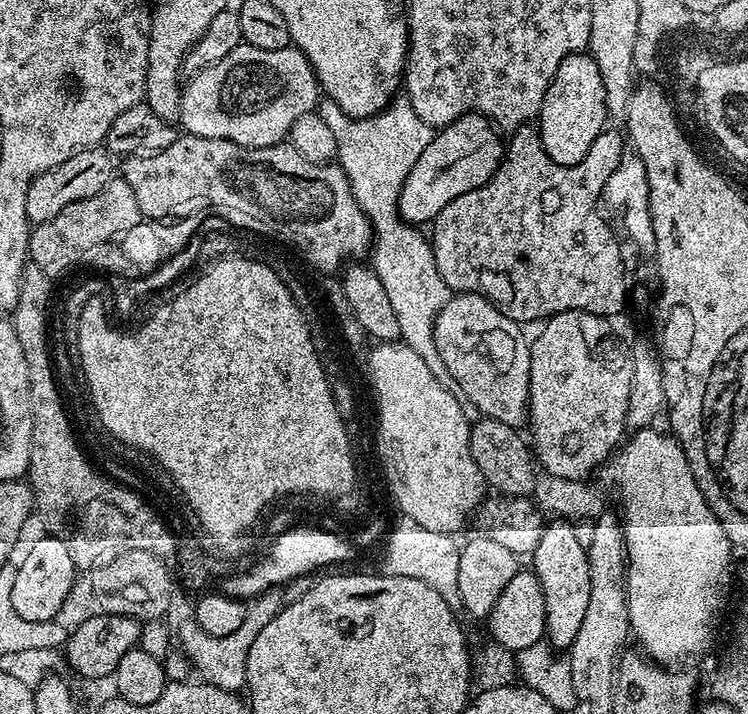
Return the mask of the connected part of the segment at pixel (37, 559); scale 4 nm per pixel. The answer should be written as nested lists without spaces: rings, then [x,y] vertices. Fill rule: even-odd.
[[[47,534],[41,535],[41,540],[36,540],[28,548],[28,553],[16,564],[17,574],[14,579],[14,587],[11,589],[11,605],[19,617],[28,622],[46,623],[55,621],[62,610],[62,604],[66,596],[70,594],[71,587],[74,586],[78,575],[78,569],[74,558],[70,558],[70,550],[66,550],[66,542],[59,540],[57,536]]]

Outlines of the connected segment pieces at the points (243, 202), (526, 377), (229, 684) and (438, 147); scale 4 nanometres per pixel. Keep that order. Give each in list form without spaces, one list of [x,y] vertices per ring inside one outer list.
[[[180,134],[170,146],[166,146],[166,150],[145,156],[129,156],[123,164],[122,178],[130,190],[134,190],[134,198],[138,198],[138,210],[142,210],[144,217],[152,222],[188,216],[191,212],[218,210],[229,225],[237,224],[240,228],[297,248],[320,274],[339,273],[349,262],[360,258],[363,252],[365,255],[374,243],[372,224],[358,206],[339,163],[315,164],[307,161],[288,142],[265,148],[243,148],[222,138]]]
[[[475,292],[456,294],[456,297],[454,297],[453,300],[448,300],[445,304],[443,301],[443,303],[439,305],[436,319],[432,321],[431,326],[439,363],[442,365],[442,368],[444,364],[445,370],[452,375],[453,381],[451,380],[451,383],[458,389],[459,395],[463,397],[467,403],[478,406],[481,417],[497,420],[498,422],[502,422],[506,426],[510,426],[517,430],[523,429],[523,427],[528,424],[528,387],[530,386],[530,340],[529,337],[524,337],[524,332],[520,329],[523,327],[521,327],[517,321],[506,318],[506,314],[499,312],[488,300],[487,296],[478,296]]]
[[[307,575],[296,577],[284,584],[283,587],[266,589],[264,593],[247,605],[249,608],[248,612],[243,613],[242,626],[238,626],[238,630],[234,630],[234,634],[225,636],[208,634],[206,630],[202,630],[202,626],[196,624],[195,619],[188,618],[188,621],[180,628],[181,645],[179,644],[179,647],[188,657],[188,661],[192,663],[195,675],[203,683],[213,684],[227,692],[239,693],[248,683],[246,658],[250,658],[250,646],[254,646],[254,638],[258,638],[259,632],[268,623],[274,622],[274,618],[278,618],[278,614],[286,605],[293,604],[298,598],[302,598],[304,591],[312,587],[313,583],[313,577]]]
[[[468,112],[439,129],[430,146],[422,150],[418,162],[414,162],[410,174],[406,174],[406,182],[402,182],[396,203],[402,219],[413,226],[431,225],[437,214],[454,202],[454,198],[462,198],[462,194],[470,194],[470,190],[478,190],[478,186],[490,182],[506,151],[505,141],[500,141],[499,135],[496,125],[478,112]]]

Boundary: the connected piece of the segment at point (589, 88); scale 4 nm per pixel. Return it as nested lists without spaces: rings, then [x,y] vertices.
[[[587,51],[573,52],[558,66],[558,74],[546,90],[542,110],[538,117],[540,141],[558,166],[580,164],[582,158],[594,146],[594,138],[605,131],[610,117],[606,106],[606,90],[602,90],[602,74],[598,74],[598,62]]]

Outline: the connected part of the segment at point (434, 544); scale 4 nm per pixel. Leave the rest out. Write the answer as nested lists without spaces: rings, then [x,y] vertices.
[[[409,516],[399,517],[396,527],[387,535],[386,550],[378,568],[379,575],[388,577],[408,577],[424,581],[445,599],[452,612],[461,613],[461,595],[458,589],[460,557],[459,543],[449,533],[427,530]]]

